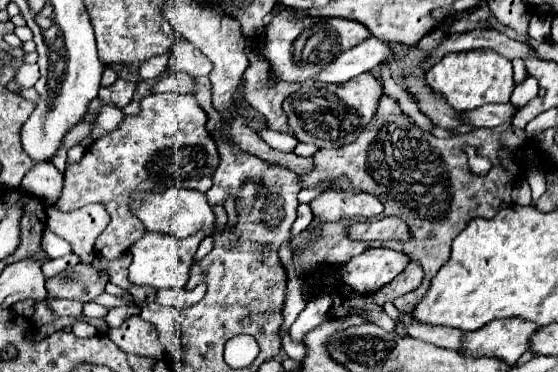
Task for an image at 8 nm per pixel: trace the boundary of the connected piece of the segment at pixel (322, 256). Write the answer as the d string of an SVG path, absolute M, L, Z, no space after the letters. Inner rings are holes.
M383 94L377 104L373 120L361 130L357 140L339 148L317 150L315 168L307 176L301 176L301 180L303 186L311 186L321 180L335 178L335 190L369 192L377 196L385 206L385 212L381 216L397 216L403 222L407 222L411 240L405 242L351 240L347 228L363 220L359 217L343 219L335 224L325 224L321 236L293 256L297 276L313 272L319 264L347 262L353 256L375 246L389 246L395 250L403 250L411 256L411 260L421 260L421 266L425 270L419 288L393 300L399 312L411 312L411 308L427 292L435 272L441 268L441 264L445 264L451 250L451 240L465 228L467 220L479 216L493 218L499 210L512 206L511 193L515 186L515 178L507 170L503 170L497 160L497 150L503 148L499 144L499 132L505 130L507 126L509 124L503 124L503 128L493 130L477 128L469 134L459 134L457 138L441 140L429 132L423 132L405 112L401 112L397 100ZM465 144L477 144L479 148L477 154L493 162L493 168L487 174L477 176L469 170L467 154L463 150Z

